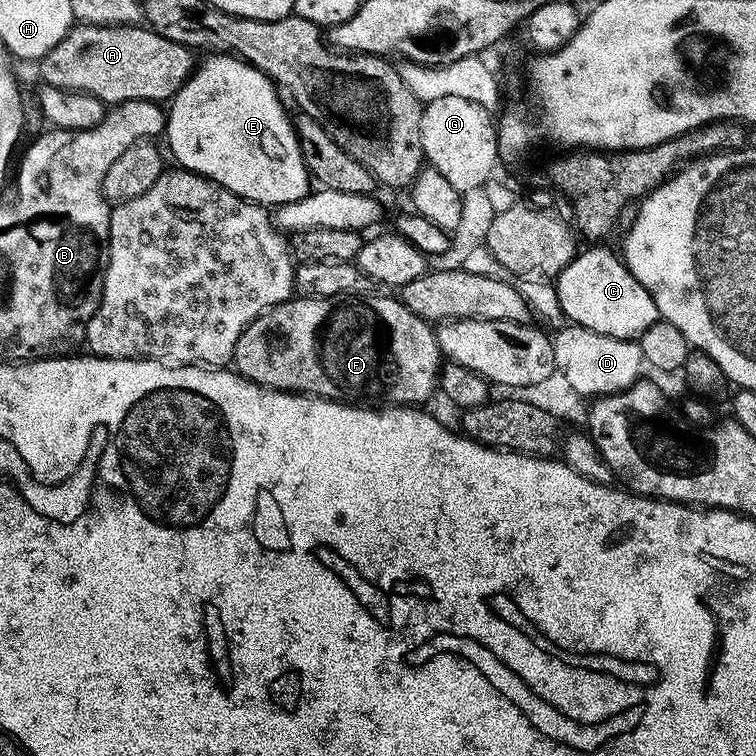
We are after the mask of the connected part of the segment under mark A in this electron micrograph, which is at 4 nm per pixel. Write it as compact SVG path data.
M77 23L54 50L40 57L38 67L47 87L83 92L108 106L131 100L168 102L192 75L198 63L192 56L193 49L170 42L147 26L111 28Z

